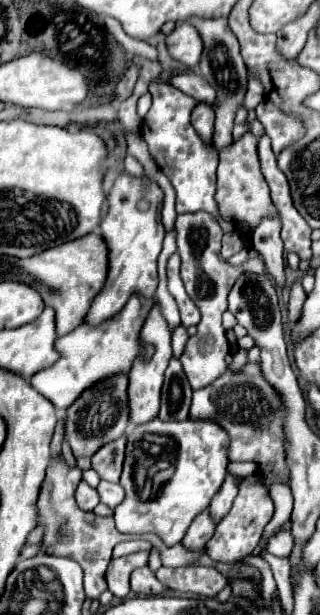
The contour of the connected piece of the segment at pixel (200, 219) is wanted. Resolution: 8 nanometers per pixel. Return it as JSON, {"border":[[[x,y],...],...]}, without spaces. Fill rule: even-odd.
{"border":[[[194,212],[194,214],[180,214],[176,218],[176,232],[178,232],[178,254],[182,258],[180,266],[180,276],[184,280],[188,296],[194,300],[198,306],[202,318],[198,324],[196,336],[190,336],[186,342],[186,348],[180,356],[180,362],[184,366],[184,372],[190,380],[190,386],[204,388],[210,386],[214,380],[218,380],[226,372],[226,354],[230,352],[230,344],[226,338],[226,330],[222,328],[222,314],[226,310],[226,296],[230,288],[234,286],[236,276],[240,276],[240,270],[230,266],[226,260],[220,258],[220,240],[222,240],[222,230],[218,222],[204,212]]]}

